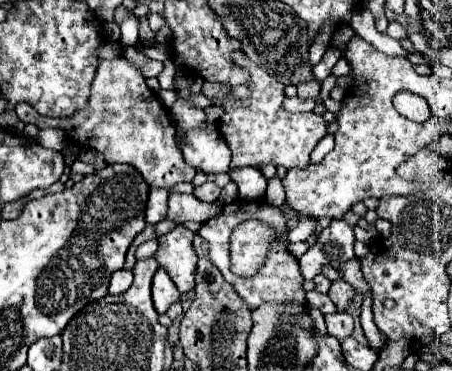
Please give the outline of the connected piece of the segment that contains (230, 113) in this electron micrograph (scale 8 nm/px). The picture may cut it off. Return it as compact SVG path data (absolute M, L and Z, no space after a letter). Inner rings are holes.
M234 51L232 55L234 63L250 73L248 89L250 97L246 99L234 99L232 87L226 83L210 83L204 81L202 95L206 95L212 105L220 105L224 109L224 115L218 119L218 129L224 135L230 151L232 151L232 163L230 169L238 167L256 167L260 169L266 163L272 163L276 167L286 169L304 169L310 165L310 153L318 145L318 141L326 135L326 121L322 115L310 111L310 113L290 113L284 109L284 85L280 81L274 81L264 69L260 69L254 61L246 57L244 51Z

